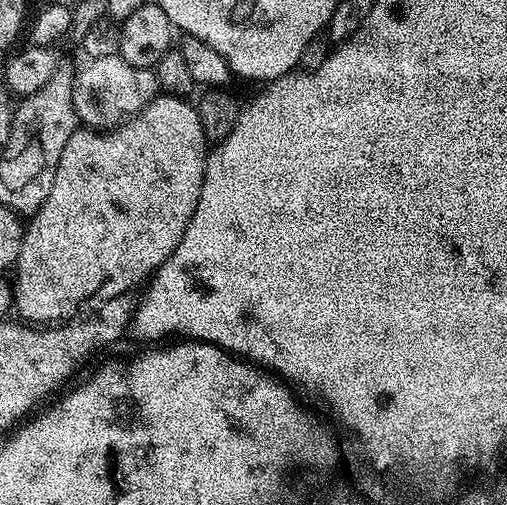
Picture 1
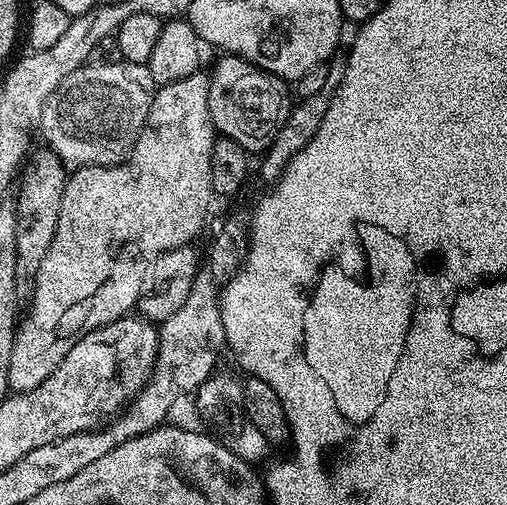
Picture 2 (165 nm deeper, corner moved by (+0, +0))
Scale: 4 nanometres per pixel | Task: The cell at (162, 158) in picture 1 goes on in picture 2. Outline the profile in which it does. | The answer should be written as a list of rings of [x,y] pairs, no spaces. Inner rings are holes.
[[[203,71],[195,72],[185,80],[157,87],[148,123],[124,163],[109,168],[77,168],[69,175],[64,184],[62,210],[58,210],[54,242],[50,242],[42,266],[38,266],[30,297],[32,305],[28,313],[23,313],[16,329],[10,355],[8,387],[11,391],[36,389],[58,370],[66,354],[70,354],[86,334],[129,315],[146,287],[152,263],[168,251],[193,243],[191,240],[204,228],[208,207],[214,200],[210,152],[217,137],[208,105],[208,76]]]

